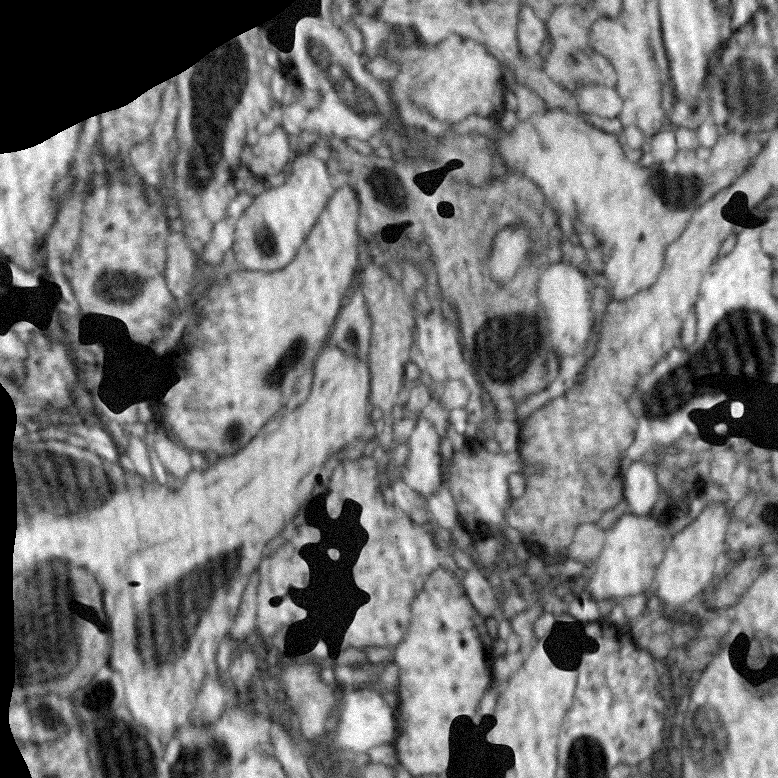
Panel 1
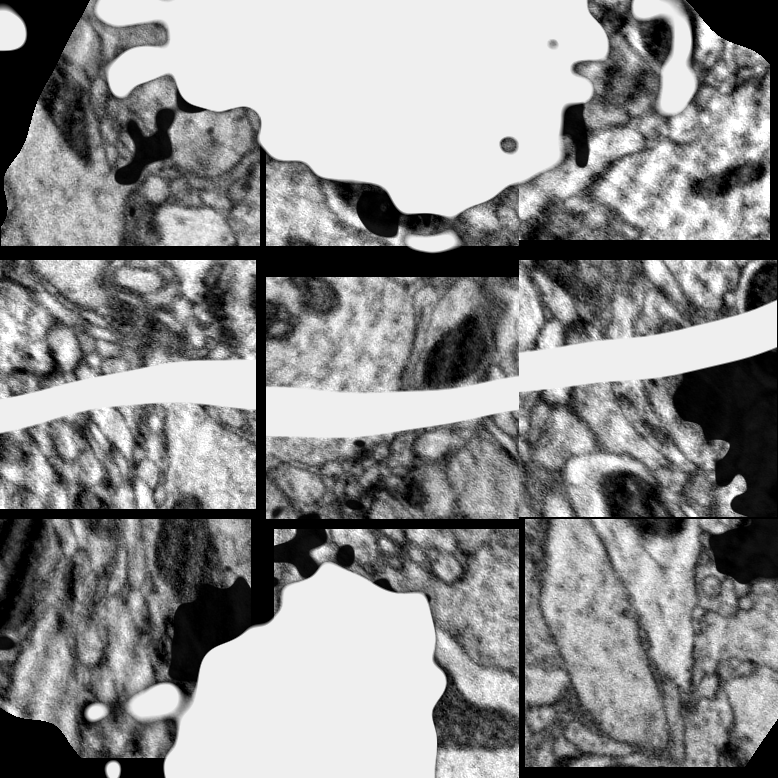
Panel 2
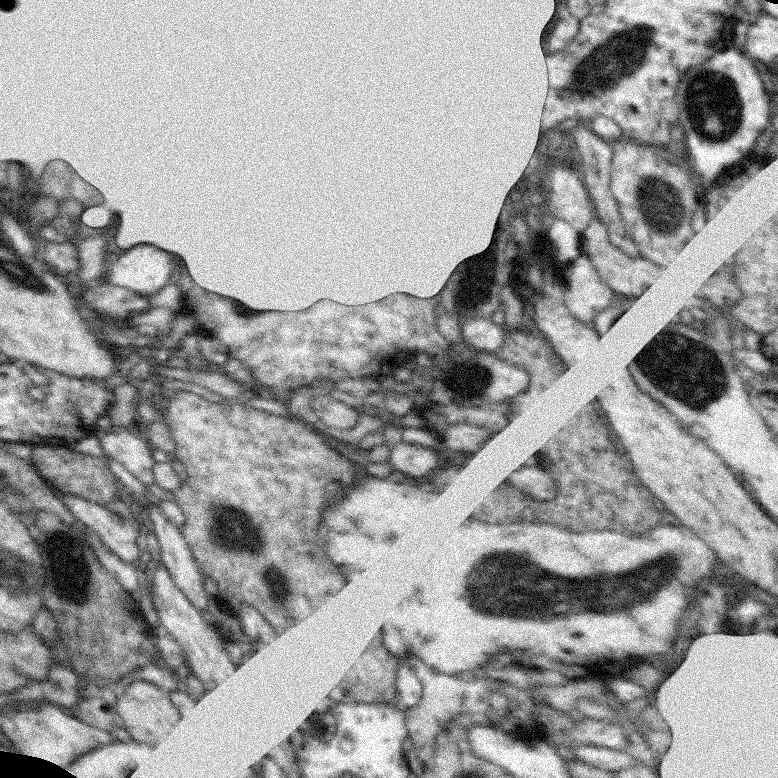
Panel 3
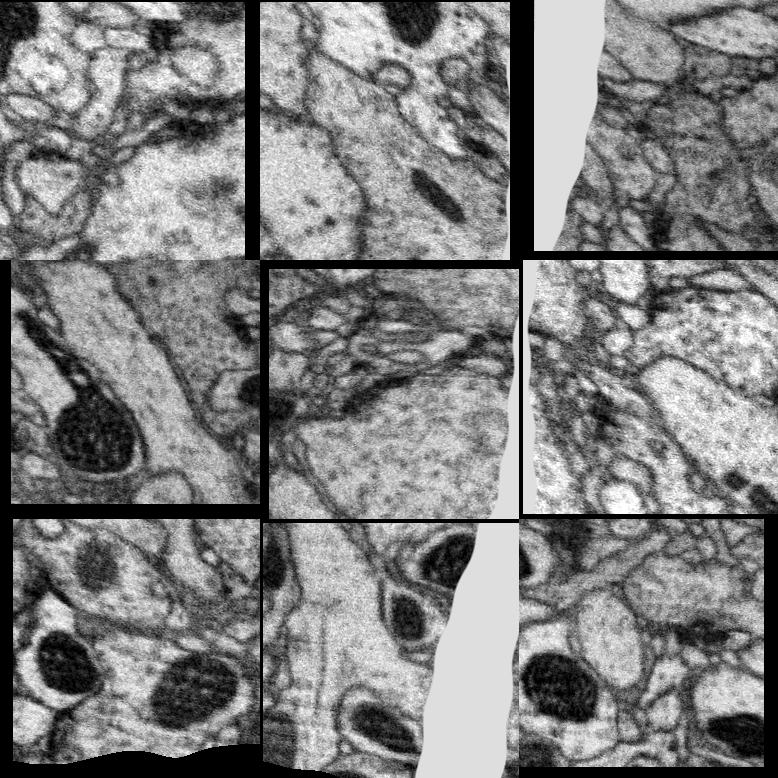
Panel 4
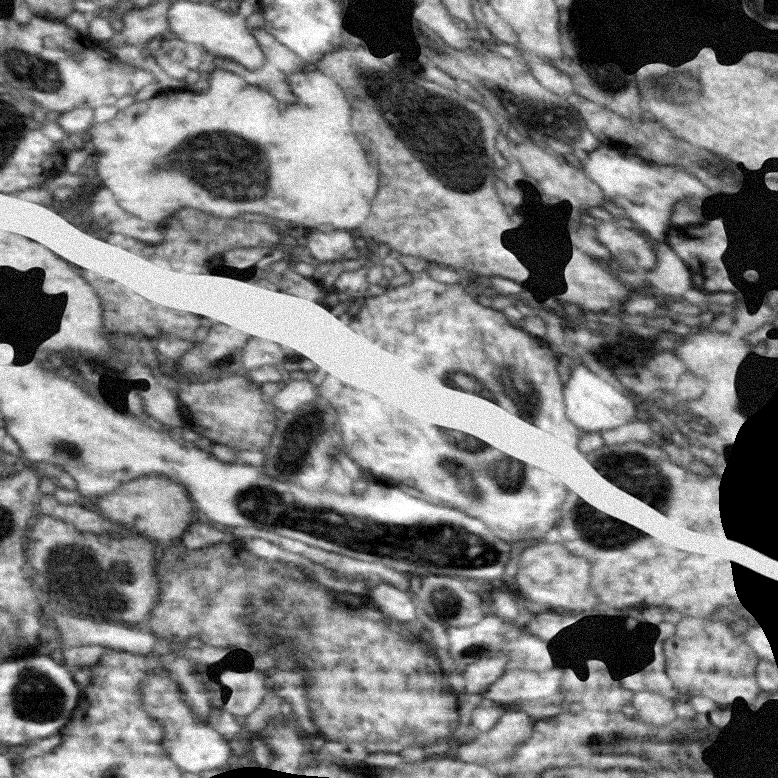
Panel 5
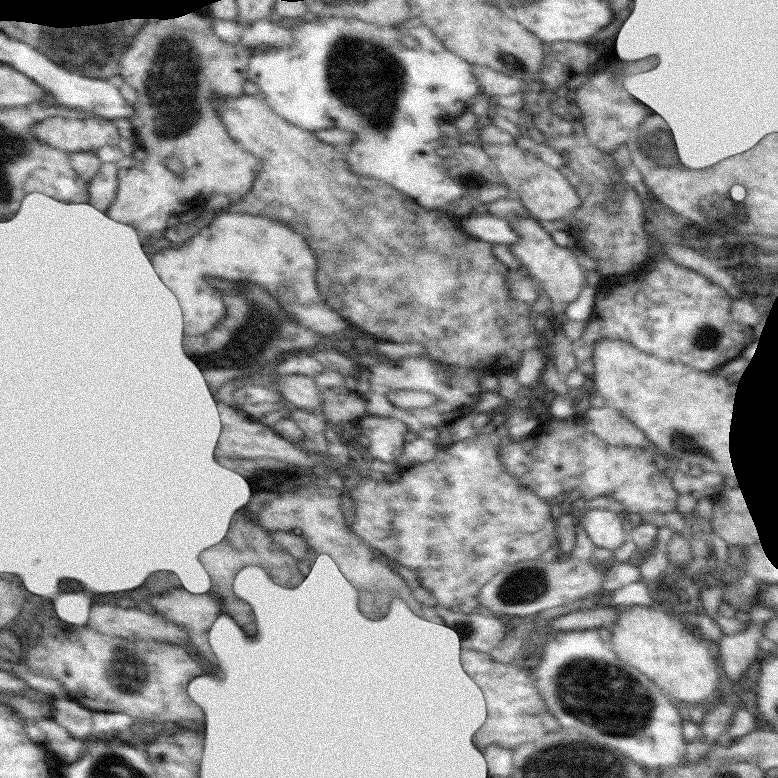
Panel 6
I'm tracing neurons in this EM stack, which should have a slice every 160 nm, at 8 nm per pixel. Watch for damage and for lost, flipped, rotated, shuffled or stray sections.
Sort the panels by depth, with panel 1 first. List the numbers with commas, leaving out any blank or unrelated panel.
1, 6, 4, 3, 2, 5

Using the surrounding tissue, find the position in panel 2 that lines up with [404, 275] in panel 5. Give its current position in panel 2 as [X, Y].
[286, 475]

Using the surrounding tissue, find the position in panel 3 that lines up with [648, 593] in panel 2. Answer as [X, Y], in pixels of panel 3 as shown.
[727, 443]

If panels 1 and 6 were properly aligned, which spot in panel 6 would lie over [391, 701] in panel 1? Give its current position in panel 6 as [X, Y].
[588, 519]

